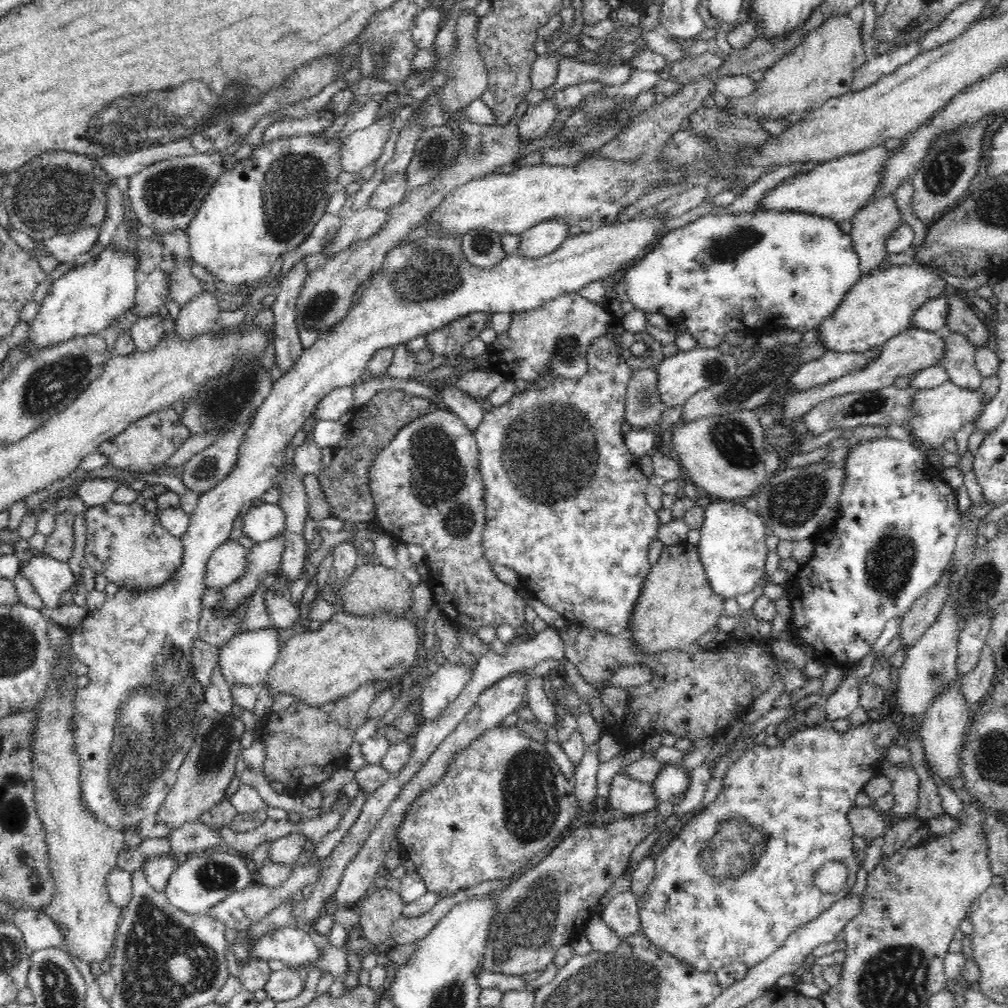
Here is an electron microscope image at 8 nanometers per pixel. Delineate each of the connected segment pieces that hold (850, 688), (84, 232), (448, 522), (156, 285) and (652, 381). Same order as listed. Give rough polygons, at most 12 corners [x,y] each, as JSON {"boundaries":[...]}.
{"boundaries":[[[846,676],[826,700],[826,718],[848,718],[859,708],[857,678]],[[100,225],[40,240],[38,251],[60,264],[99,242]],[[404,426],[369,469],[379,528],[425,551],[442,614],[524,625],[482,546],[474,431]],[[154,269],[137,286],[128,311],[139,318],[172,300],[166,272]],[[656,368],[631,376],[625,422],[649,429],[666,410]]]}

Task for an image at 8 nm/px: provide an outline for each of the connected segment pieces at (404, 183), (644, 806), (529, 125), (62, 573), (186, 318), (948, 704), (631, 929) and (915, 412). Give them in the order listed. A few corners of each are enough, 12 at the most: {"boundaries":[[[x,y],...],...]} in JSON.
{"boundaries":[[[406,170],[376,187],[368,207],[386,210],[400,204],[408,188]],[[619,771],[611,782],[612,808],[639,816],[658,806],[652,783]],[[554,98],[530,105],[517,123],[521,142],[544,136],[559,111]],[[36,554],[21,564],[43,602],[57,607],[62,592],[84,590],[65,562]],[[202,289],[181,307],[175,334],[192,340],[216,327],[220,306]],[[960,677],[917,726],[934,782],[961,772],[973,717]],[[628,889],[612,897],[602,921],[621,940],[642,929]],[[952,381],[913,396],[908,428],[942,449],[975,420],[984,394]]]}

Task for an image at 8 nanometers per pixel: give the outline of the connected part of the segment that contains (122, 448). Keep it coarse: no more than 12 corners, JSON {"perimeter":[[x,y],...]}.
{"perimeter":[[172,407],[100,444],[108,465],[146,473],[190,436]]}

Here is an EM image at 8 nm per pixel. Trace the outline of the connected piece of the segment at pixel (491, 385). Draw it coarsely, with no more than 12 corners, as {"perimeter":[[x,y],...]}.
{"perimeter":[[472,370],[455,386],[470,397],[486,399],[505,380],[495,370]]}

